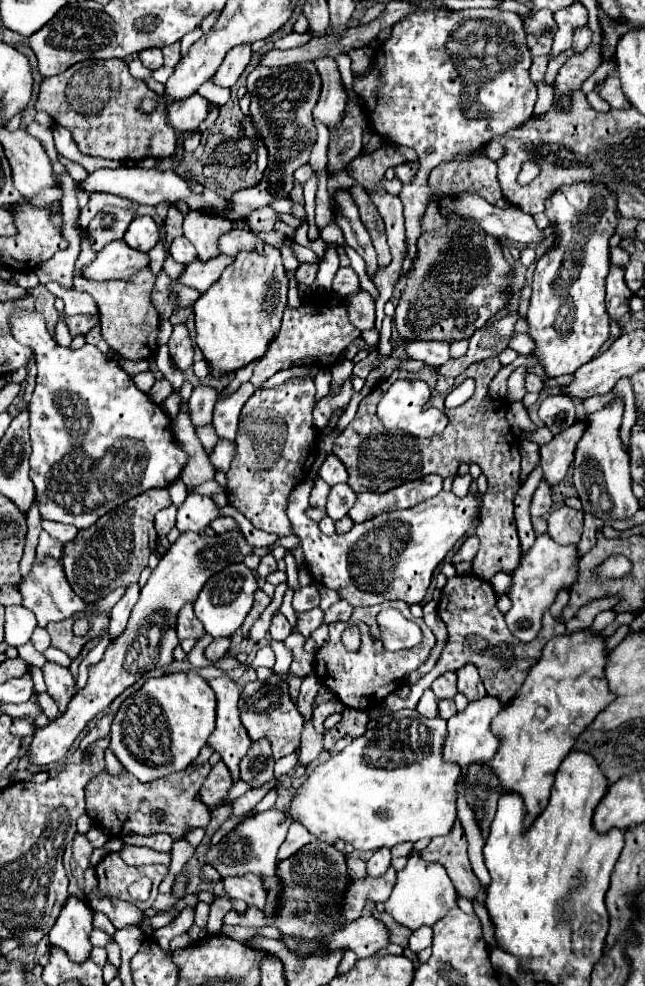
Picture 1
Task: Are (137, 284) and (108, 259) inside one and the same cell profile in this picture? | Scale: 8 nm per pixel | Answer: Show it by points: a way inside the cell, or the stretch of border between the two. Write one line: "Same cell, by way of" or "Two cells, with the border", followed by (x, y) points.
Two cells, with the border (91, 281), (102, 282), (109, 281), (110, 279), (128, 278), (134, 275), (134, 273), (139, 272), (140, 269), (149, 268)

